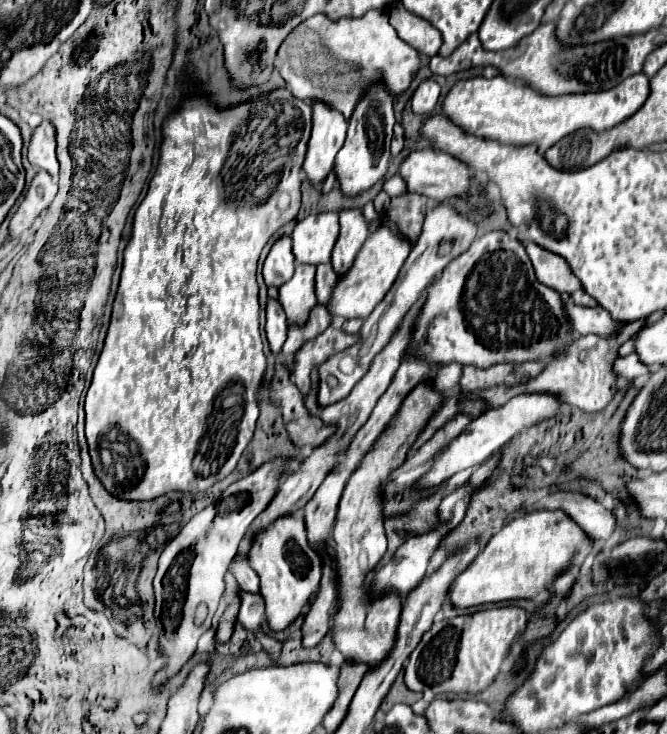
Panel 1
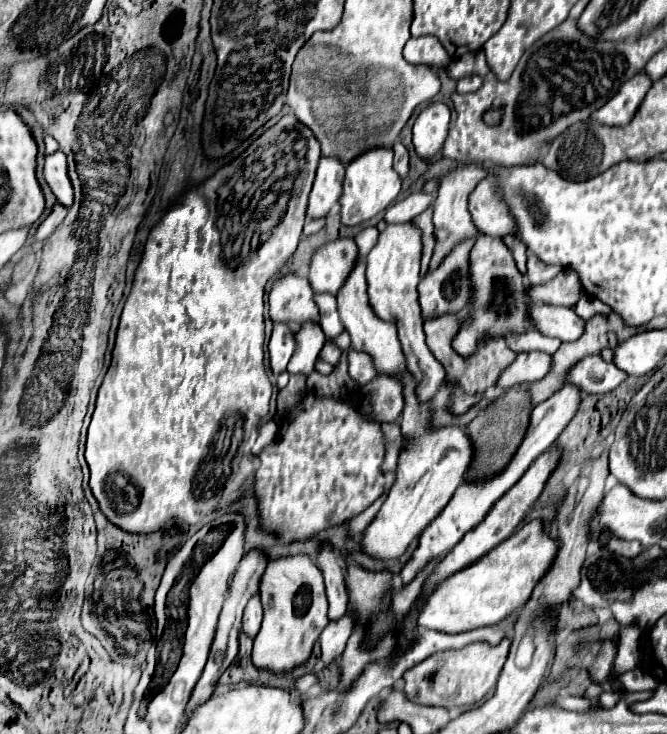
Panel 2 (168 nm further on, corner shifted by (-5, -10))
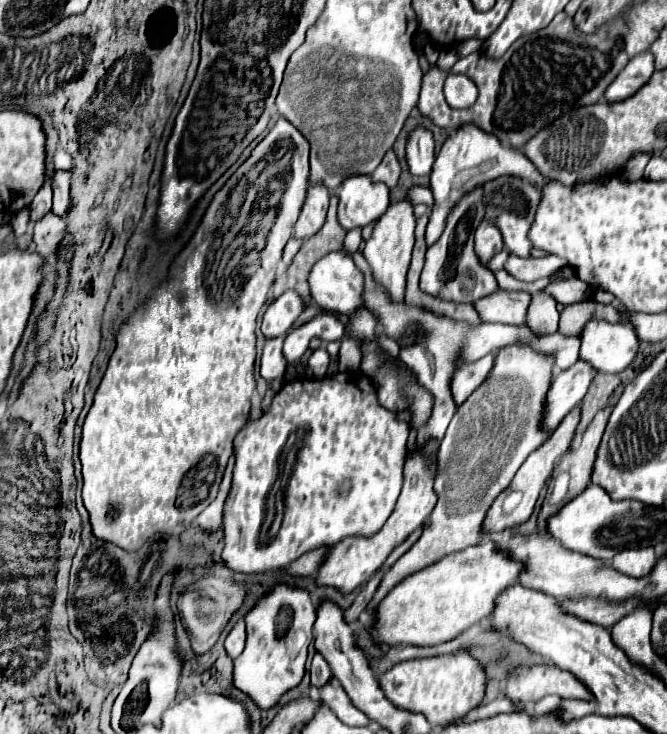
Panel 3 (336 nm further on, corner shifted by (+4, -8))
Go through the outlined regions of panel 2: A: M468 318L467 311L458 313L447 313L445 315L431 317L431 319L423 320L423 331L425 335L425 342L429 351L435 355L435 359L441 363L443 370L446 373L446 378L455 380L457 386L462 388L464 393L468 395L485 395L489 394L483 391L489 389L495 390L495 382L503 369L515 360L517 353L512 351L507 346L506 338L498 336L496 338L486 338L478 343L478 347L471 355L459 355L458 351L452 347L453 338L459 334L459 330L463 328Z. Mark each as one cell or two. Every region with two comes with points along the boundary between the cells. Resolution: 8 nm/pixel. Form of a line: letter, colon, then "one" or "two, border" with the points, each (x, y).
A: one

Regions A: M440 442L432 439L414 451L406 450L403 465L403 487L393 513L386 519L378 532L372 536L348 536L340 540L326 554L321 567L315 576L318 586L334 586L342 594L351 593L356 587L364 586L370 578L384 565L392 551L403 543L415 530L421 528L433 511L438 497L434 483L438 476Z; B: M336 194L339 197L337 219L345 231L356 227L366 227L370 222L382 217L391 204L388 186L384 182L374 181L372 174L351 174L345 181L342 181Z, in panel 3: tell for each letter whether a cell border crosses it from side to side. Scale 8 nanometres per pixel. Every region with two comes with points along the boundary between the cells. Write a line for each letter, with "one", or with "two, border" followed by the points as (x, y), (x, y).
A: one
B: one

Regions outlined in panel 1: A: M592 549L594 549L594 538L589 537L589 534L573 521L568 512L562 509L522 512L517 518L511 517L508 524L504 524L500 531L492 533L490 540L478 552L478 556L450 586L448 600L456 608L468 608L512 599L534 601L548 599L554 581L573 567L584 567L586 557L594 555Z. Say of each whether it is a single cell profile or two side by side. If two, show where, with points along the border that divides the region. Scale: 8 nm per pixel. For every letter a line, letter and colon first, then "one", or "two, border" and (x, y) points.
A: one

